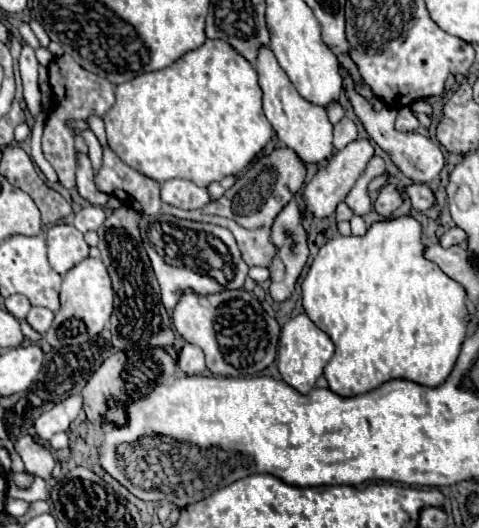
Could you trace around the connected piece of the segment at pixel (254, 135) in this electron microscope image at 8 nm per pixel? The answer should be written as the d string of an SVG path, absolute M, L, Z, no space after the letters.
M212 39L160 71L142 73L118 85L116 103L102 121L110 149L132 169L160 183L168 179L188 179L198 187L208 187L226 175L244 171L272 137L272 127L262 109L262 89L256 71L244 57L232 53L230 45Z

